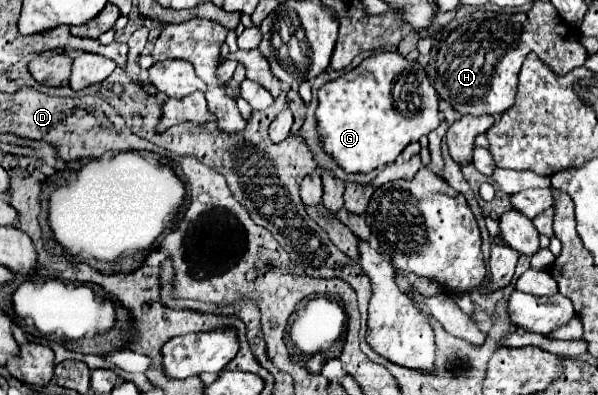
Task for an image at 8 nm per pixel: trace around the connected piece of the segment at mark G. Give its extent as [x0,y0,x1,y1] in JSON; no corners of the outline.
[316,52,440,174]

